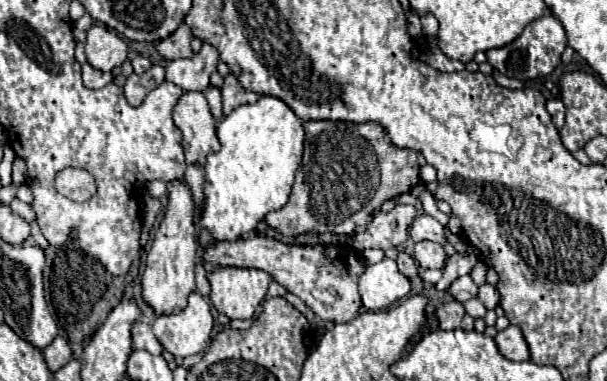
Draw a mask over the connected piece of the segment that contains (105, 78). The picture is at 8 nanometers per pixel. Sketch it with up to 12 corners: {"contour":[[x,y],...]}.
{"contour":[[82,64],[82,82],[86,88],[102,88],[112,82],[110,72],[94,70]]}

